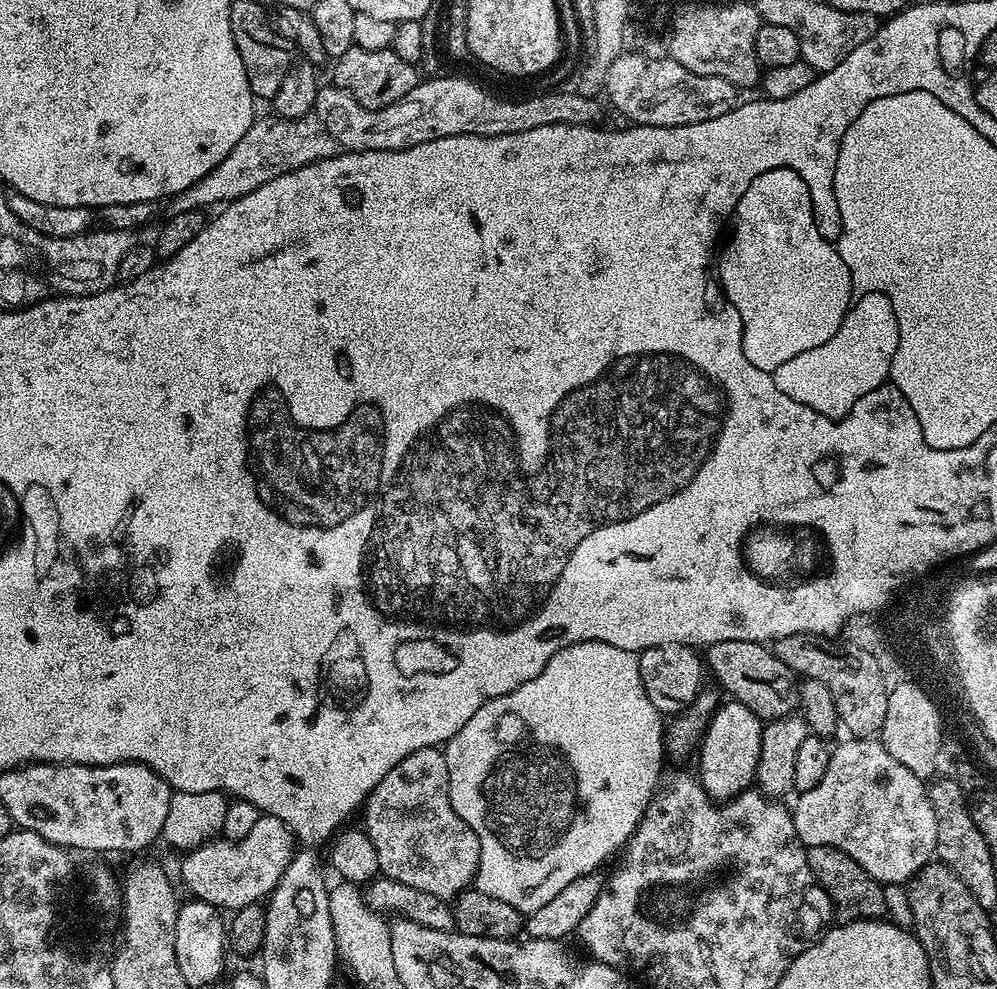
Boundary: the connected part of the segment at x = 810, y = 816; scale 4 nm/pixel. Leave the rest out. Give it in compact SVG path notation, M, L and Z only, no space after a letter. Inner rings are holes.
M855 738L845 741L833 747L826 775L818 786L796 798L796 806L792 808L796 836L806 848L832 848L846 854L881 885L903 885L919 875L936 853L937 823L927 785L894 760L881 741Z

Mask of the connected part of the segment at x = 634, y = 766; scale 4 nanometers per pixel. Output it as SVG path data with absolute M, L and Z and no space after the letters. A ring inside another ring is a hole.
M582 642L581 644L570 646L566 650L558 650L558 654L554 654L554 658L550 658L550 662L546 662L546 666L542 670L542 674L538 674L538 678L526 682L508 696L500 696L497 700L483 704L474 714L474 718L470 718L470 722L466 722L466 726L462 726L462 730L458 730L458 734L454 734L454 738L450 738L448 743L443 745L442 751L448 767L448 797L450 802L458 814L458 818L474 832L480 843L480 871L476 873L475 891L480 892L483 896L501 900L506 906L512 906L518 913L531 914L540 911L542 906L546 906L555 896L562 894L562 890L566 890L566 886L570 886L575 880L581 880L584 876L593 875L597 871L596 867L599 864L606 863L616 851L617 855L636 833L636 824L644 817L646 806L652 801L652 797L656 795L658 785L661 783L660 771L664 768L664 760L666 761L666 720L656 709L654 702L650 702L650 698L646 698L646 690L642 686L642 678L640 677L640 657L637 653L627 652L618 646L610 646L602 642Z

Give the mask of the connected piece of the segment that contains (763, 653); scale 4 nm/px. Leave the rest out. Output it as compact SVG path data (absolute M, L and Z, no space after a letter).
M718 642L707 652L706 668L711 679L713 676L729 692L727 695L731 699L746 706L746 710L752 710L762 722L783 720L797 711L798 692L794 687L794 674L774 655L771 647L758 642Z

